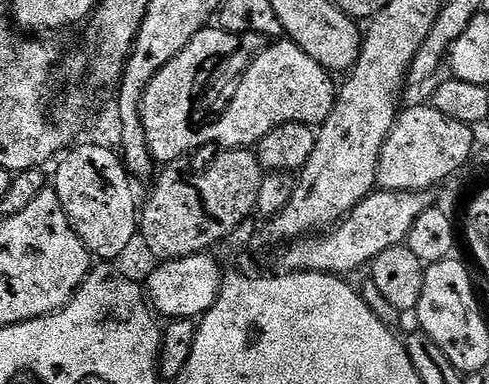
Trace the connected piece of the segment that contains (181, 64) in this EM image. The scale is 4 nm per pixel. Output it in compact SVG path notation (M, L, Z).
M210 24L190 40L187 48L183 48L183 52L179 52L179 56L175 56L155 80L151 80L141 101L141 115L154 163L177 162L184 154L216 138L221 138L220 145L225 148L253 148L260 138L267 136L267 132L285 123L319 126L331 114L337 91L332 75L294 42L277 40L246 68L217 126L201 126L196 130L192 122L193 101L204 92L217 65L236 52L237 42L238 35Z

